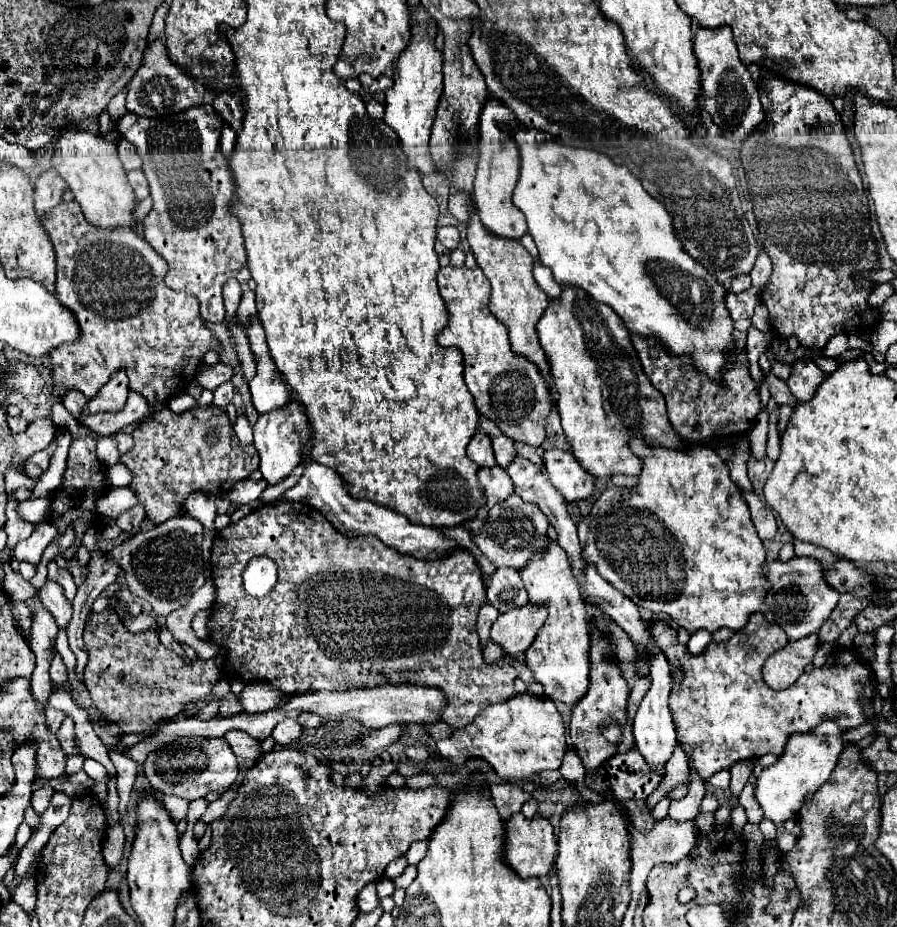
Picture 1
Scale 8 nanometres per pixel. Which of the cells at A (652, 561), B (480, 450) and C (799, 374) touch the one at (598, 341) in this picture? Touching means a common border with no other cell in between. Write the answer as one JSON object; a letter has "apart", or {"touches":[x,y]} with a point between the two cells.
{"A":{"touches":[650,445]},"B":"apart","C":"apart"}

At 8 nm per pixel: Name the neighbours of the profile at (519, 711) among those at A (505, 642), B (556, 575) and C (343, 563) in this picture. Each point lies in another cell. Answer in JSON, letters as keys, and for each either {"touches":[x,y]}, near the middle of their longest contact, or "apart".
{"A":"apart","B":{"touches":[550,698]},"C":{"touches":[483,709]}}

